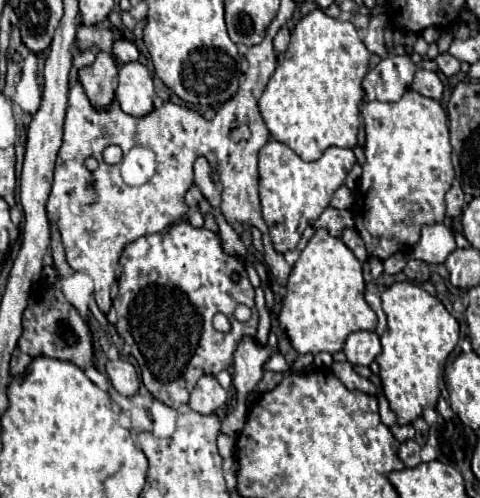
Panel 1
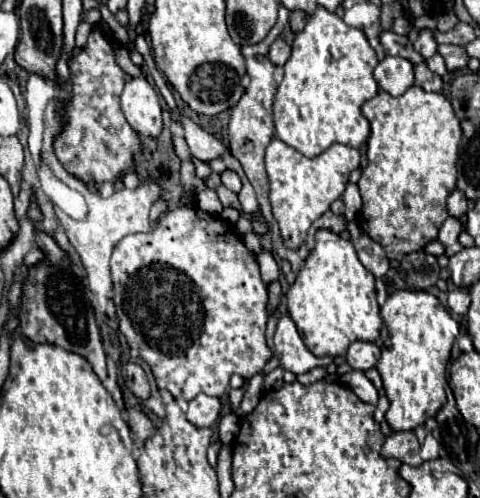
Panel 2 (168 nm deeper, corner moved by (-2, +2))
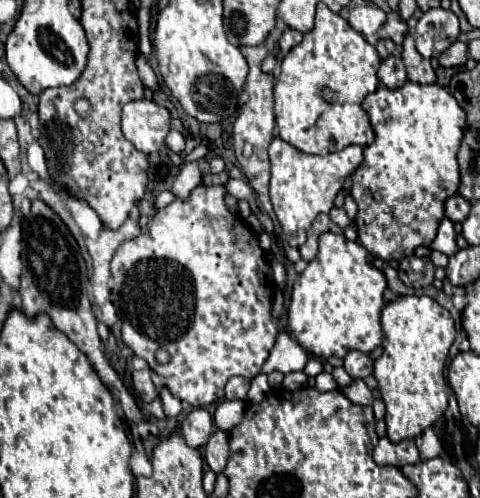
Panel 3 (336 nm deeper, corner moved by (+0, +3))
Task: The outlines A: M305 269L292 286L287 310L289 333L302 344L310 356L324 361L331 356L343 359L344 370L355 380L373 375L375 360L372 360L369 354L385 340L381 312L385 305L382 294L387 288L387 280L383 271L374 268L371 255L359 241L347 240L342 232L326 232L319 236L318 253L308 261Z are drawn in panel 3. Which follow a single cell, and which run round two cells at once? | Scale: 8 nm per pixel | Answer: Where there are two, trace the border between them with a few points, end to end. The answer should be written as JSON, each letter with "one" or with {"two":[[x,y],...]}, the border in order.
{"A":{"two":[[368,355],[364,351],[352,349],[342,358]]}}

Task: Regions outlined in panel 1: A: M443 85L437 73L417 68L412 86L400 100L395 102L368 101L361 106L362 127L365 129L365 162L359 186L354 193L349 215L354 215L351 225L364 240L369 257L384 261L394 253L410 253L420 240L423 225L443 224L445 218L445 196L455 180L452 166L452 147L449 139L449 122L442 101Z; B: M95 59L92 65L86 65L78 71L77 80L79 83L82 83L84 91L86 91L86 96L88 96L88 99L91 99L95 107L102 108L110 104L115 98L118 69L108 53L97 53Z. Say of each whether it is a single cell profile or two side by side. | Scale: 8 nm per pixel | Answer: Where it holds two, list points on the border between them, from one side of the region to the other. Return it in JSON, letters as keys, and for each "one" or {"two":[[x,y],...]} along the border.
{"A":{"two":[[411,88],[423,96],[434,98],[441,102]]},"B":"one"}

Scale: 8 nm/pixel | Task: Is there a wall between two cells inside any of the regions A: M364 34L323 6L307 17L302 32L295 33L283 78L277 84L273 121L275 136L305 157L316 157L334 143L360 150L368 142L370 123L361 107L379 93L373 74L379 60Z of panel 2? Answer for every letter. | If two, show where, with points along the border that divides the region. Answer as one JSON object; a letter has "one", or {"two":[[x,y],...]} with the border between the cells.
{"A":"one"}

